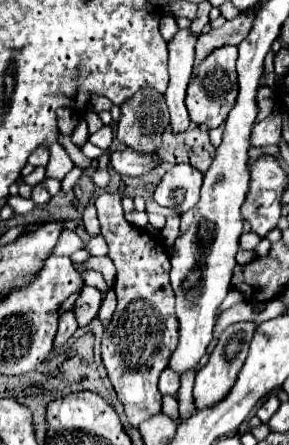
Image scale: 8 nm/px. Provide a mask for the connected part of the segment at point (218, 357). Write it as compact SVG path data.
M238 322L238 324L230 324L218 338L218 344L214 348L214 352L210 354L208 364L196 372L196 384L194 384L194 402L196 408L206 408L210 404L218 404L218 400L222 400L226 396L226 392L230 392L230 388L234 386L234 380L248 356L248 348L252 342L252 336L256 332L256 324L254 322Z

